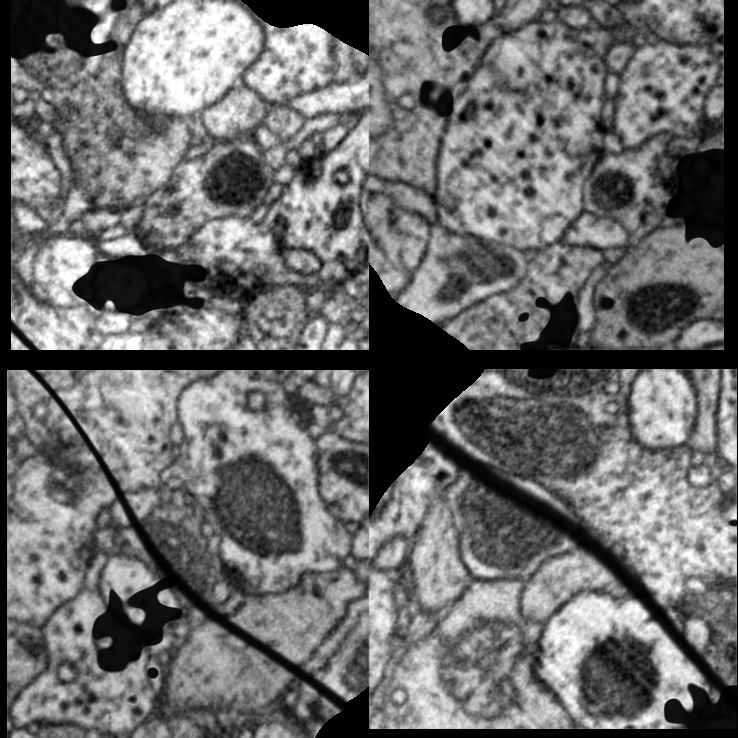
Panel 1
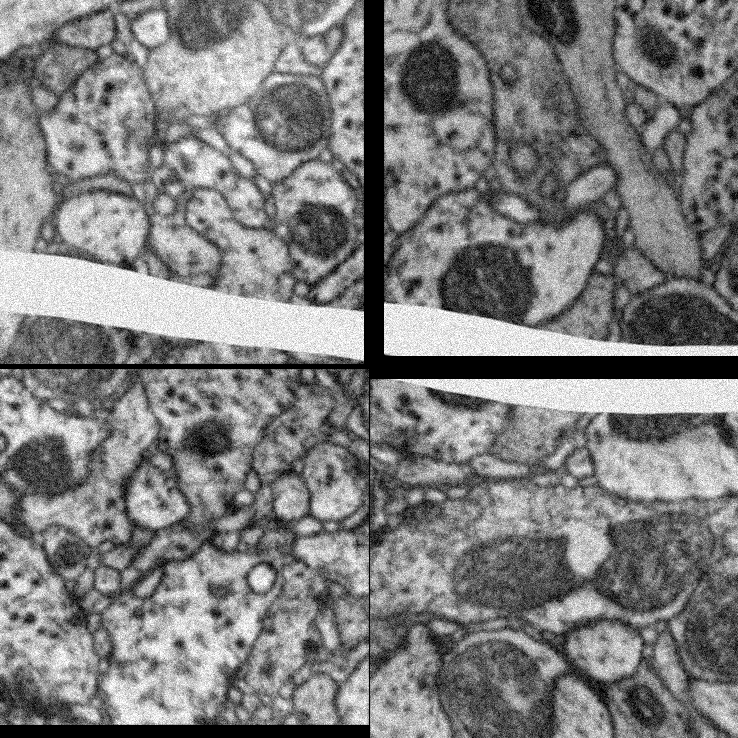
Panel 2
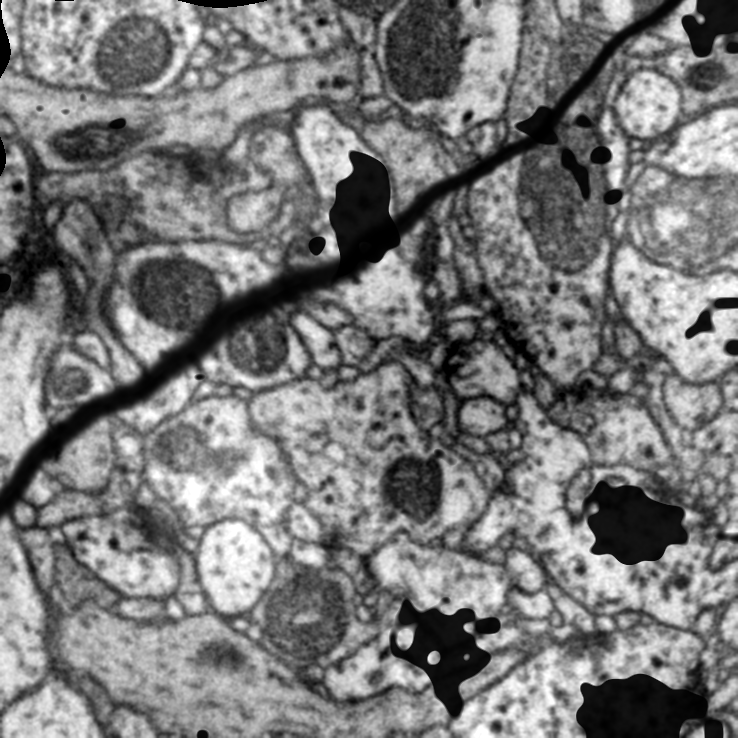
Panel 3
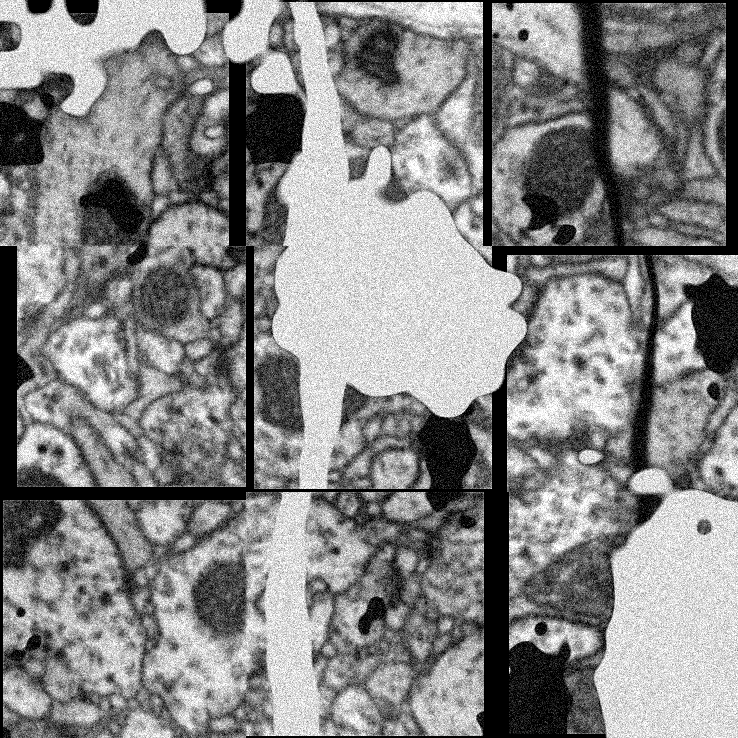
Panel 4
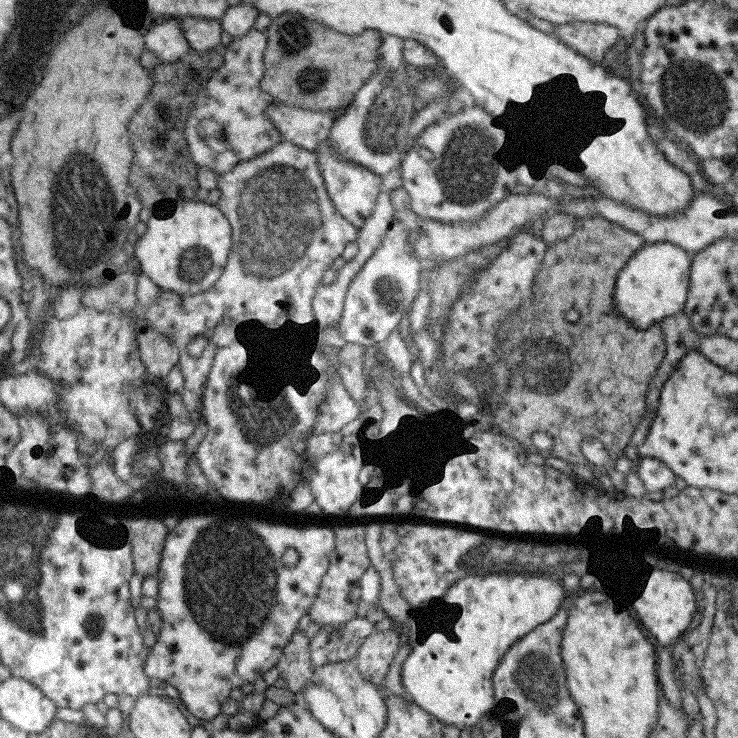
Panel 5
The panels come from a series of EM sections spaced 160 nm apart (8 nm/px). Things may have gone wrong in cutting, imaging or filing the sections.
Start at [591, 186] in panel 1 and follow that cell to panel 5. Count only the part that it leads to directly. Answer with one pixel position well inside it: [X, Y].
[355, 191]

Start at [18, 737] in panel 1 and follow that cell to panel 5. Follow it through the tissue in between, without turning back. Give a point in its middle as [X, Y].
[166, 39]

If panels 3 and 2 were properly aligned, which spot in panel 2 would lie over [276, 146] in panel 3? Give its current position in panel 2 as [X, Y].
[580, 178]

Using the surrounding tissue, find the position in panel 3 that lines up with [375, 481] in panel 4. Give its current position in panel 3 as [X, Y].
[480, 433]

